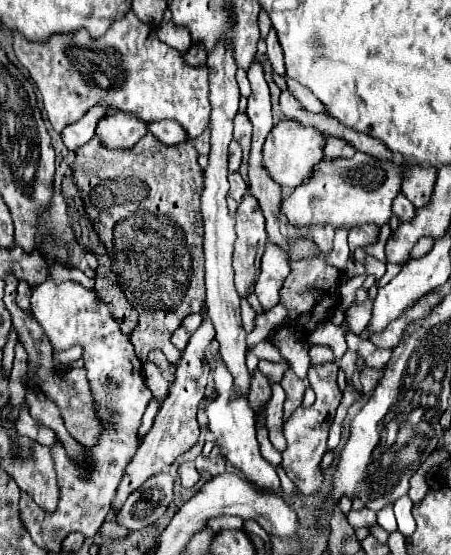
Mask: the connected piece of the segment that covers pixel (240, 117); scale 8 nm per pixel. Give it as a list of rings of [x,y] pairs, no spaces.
[[[238,113],[234,117],[234,139],[242,147],[243,160],[239,172],[248,184],[248,155],[250,155],[250,139],[252,139],[252,123],[246,113]]]

